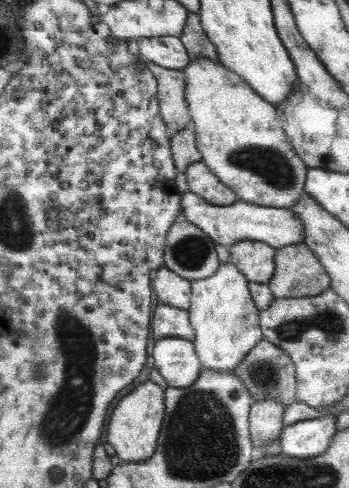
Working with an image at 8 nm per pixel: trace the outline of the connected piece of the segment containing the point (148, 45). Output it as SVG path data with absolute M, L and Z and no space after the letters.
M179 37L139 38L137 44L142 58L168 70L183 71L192 60Z

